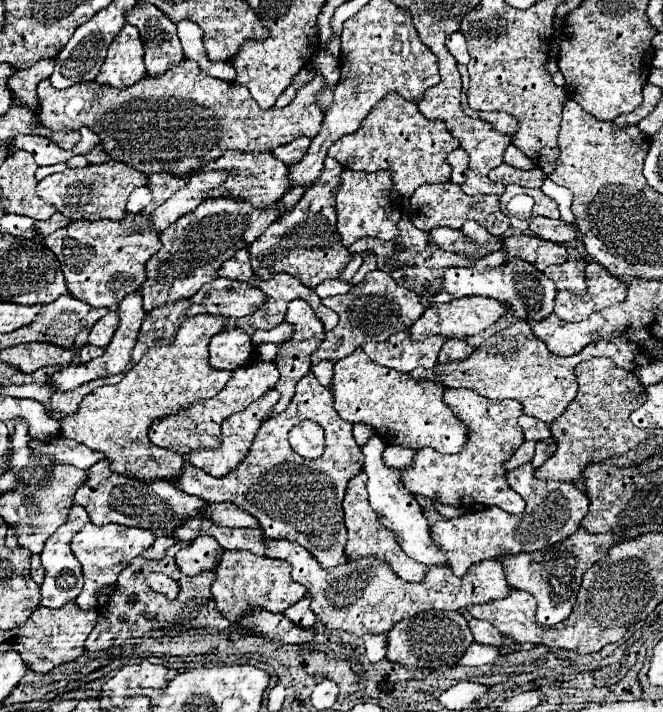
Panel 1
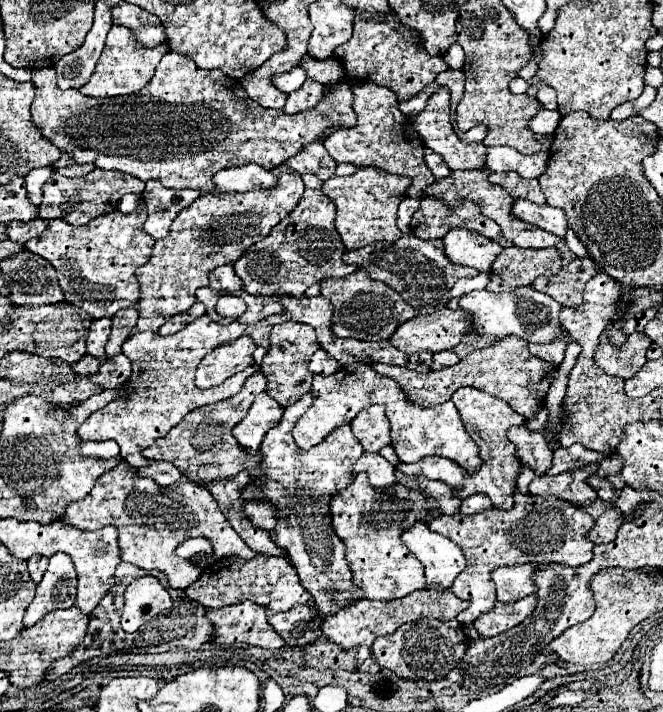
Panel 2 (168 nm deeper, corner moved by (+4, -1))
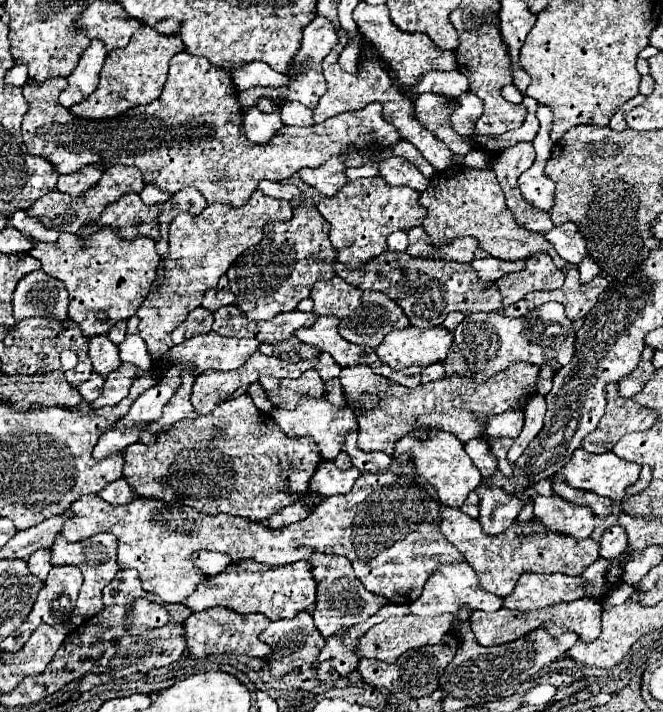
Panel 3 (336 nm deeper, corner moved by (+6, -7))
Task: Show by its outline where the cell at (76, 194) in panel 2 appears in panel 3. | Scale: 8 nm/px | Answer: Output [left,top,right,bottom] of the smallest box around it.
[27,166,145,234]

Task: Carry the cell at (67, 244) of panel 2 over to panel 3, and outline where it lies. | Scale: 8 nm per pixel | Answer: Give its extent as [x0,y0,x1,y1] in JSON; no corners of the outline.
[29,228,161,338]

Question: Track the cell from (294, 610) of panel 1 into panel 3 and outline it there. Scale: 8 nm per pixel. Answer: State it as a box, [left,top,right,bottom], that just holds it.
[259,612,325,678]

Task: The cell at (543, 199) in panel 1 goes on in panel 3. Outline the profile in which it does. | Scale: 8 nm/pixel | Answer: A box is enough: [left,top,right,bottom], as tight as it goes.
[545,222,587,264]

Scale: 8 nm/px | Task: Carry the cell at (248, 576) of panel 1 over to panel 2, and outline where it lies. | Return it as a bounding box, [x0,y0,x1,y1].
[185,554,311,614]

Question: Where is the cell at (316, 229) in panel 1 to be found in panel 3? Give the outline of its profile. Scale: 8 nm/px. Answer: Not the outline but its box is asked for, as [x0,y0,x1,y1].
[227,198,337,320]

